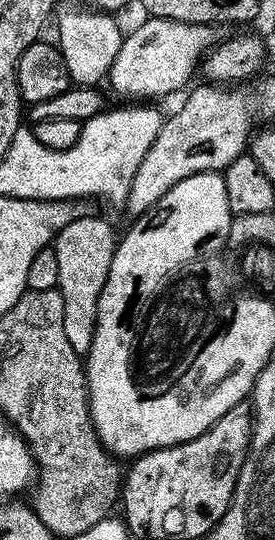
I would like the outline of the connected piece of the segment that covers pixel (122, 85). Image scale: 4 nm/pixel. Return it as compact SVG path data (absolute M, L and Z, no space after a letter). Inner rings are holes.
M149 16L145 20L136 29L125 34L120 51L106 78L107 84L110 83L113 91L122 97L160 97L180 90L191 79L193 73L196 73L206 53L222 37L219 33L221 30L215 24L180 22L156 16Z

